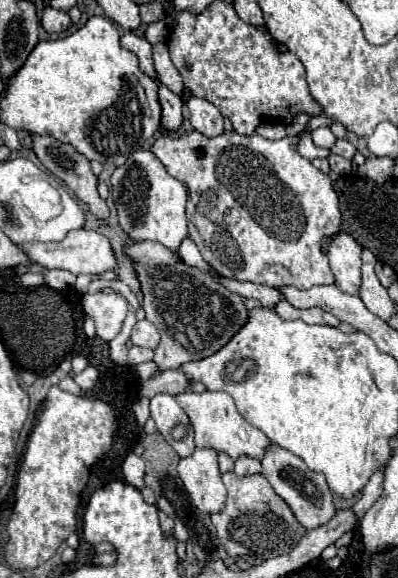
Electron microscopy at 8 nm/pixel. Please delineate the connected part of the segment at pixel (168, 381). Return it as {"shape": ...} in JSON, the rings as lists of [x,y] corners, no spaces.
{"shape":[[[165,370],[141,384],[141,396],[147,396],[147,398],[153,398],[157,394],[177,396],[177,394],[183,394],[187,388],[189,388],[189,382],[183,376],[183,372]]]}

